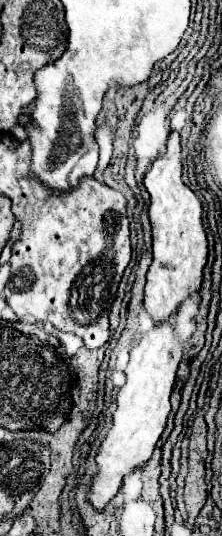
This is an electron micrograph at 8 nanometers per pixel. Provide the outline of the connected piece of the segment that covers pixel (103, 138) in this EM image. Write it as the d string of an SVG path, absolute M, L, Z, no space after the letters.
M102 124L96 128L96 140L100 144L100 156L98 156L98 170L96 176L102 174L110 162L112 156L112 144L114 144L114 132L110 130L108 124Z

